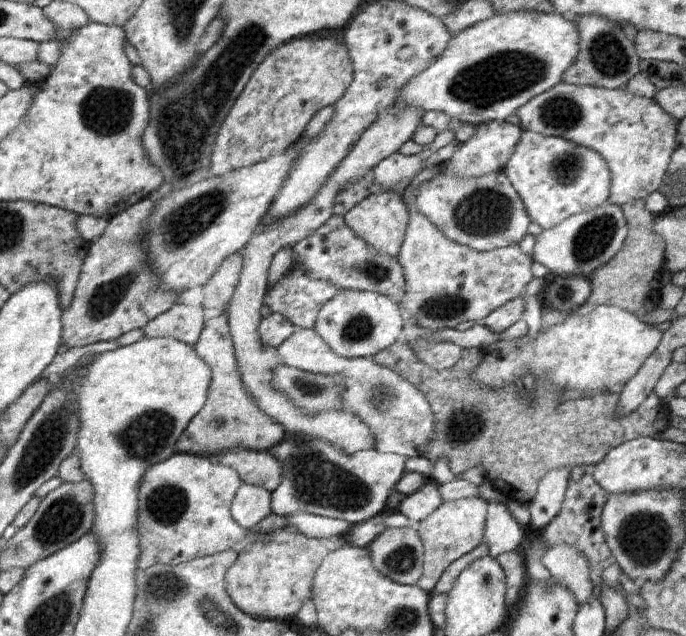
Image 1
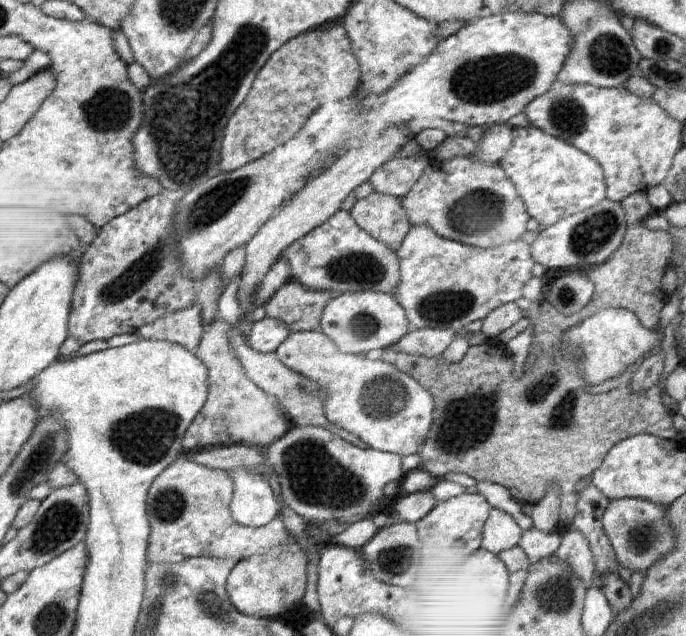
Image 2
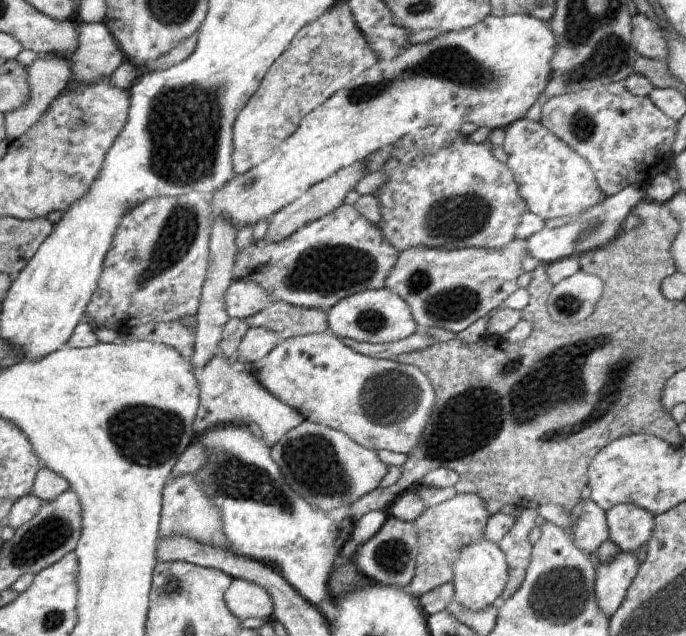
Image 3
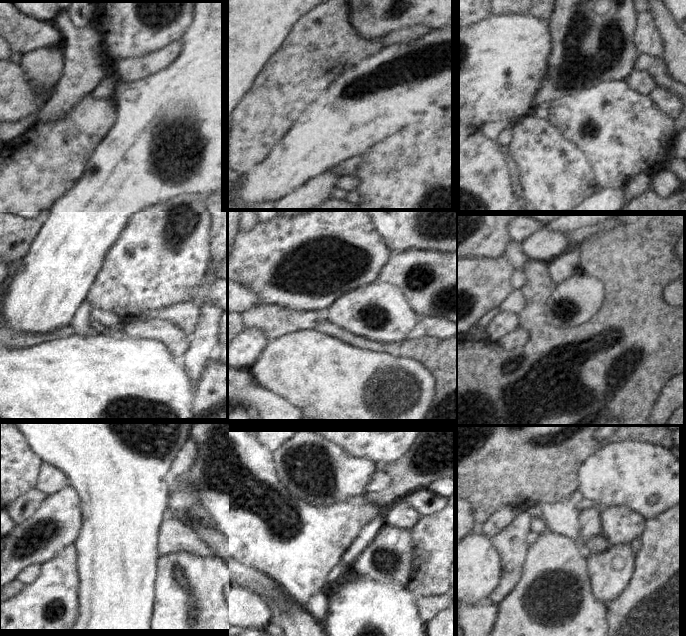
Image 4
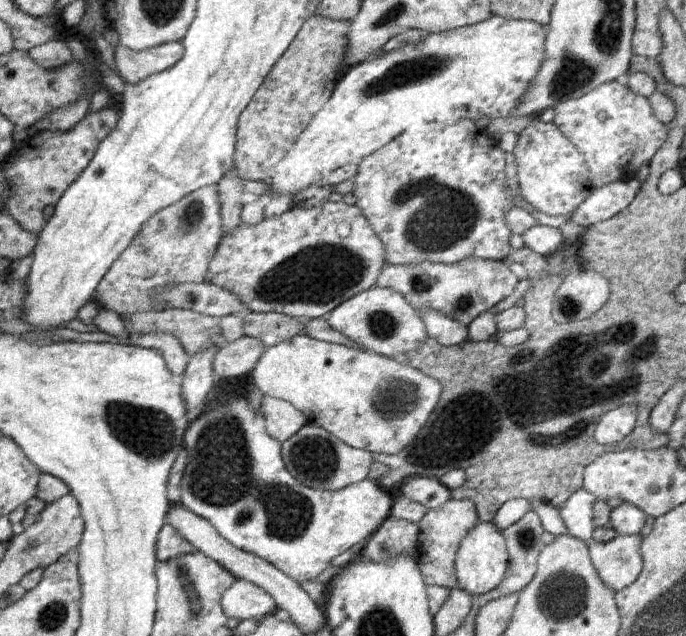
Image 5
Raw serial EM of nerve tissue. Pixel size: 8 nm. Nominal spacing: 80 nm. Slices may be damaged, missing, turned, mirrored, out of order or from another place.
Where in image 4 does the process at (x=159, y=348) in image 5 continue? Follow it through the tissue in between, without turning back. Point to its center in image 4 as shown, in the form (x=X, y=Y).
(x=177, y=341)

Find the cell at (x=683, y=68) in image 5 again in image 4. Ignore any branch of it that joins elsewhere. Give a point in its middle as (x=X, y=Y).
(x=685, y=61)

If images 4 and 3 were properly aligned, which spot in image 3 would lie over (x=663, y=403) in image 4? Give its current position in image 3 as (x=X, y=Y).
(x=667, y=400)

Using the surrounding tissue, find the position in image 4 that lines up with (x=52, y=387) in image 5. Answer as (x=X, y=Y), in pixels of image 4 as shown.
(x=49, y=380)

